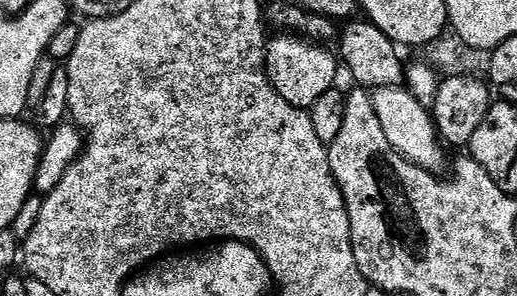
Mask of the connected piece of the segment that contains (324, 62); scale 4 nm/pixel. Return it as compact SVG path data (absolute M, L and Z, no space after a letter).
M296 35L277 36L281 37L270 36L265 46L267 79L271 83L271 87L275 87L275 91L279 91L279 95L283 95L283 99L287 99L287 103L291 103L291 107L299 107L308 111L326 91L331 91L338 84L338 58L334 54L332 57L325 50L328 48L324 44L314 43Z

